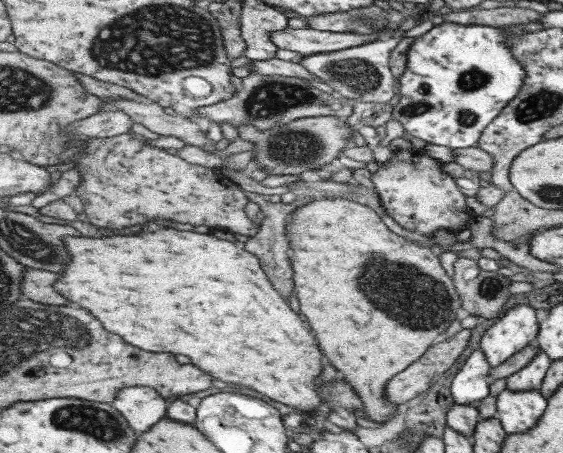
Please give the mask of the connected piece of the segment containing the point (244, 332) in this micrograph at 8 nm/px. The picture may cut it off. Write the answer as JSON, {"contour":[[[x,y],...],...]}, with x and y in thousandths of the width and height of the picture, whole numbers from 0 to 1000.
{"contour":[[[304,501],[236,521],[144,525],[119,519],[110,530],[123,556],[123,578],[94,623],[94,636],[115,653],[119,667],[162,689],[190,733],[261,777],[325,781],[339,804],[378,834],[439,852],[535,914],[568,894],[560,834],[570,821],[570,781],[556,764],[556,737],[538,724],[531,698],[517,689],[506,662],[481,636],[449,561],[371,514]]]}

